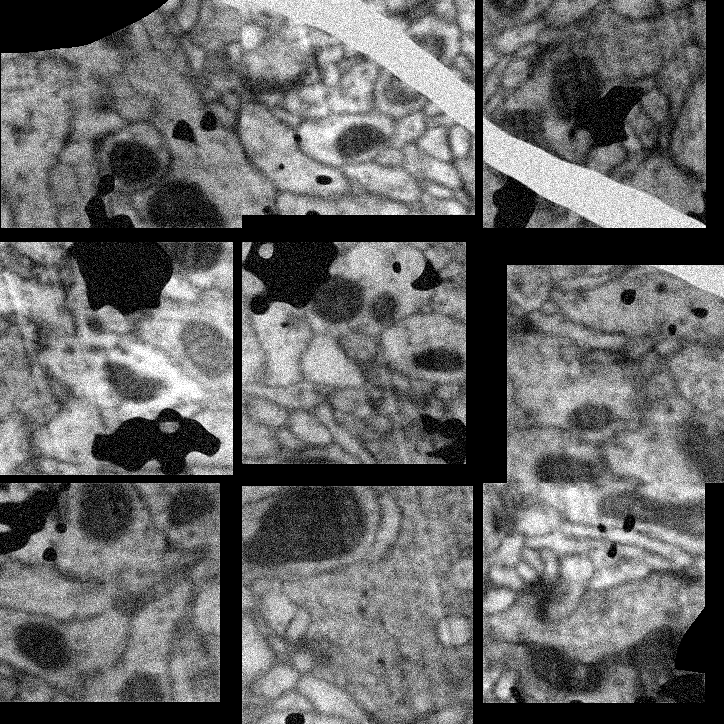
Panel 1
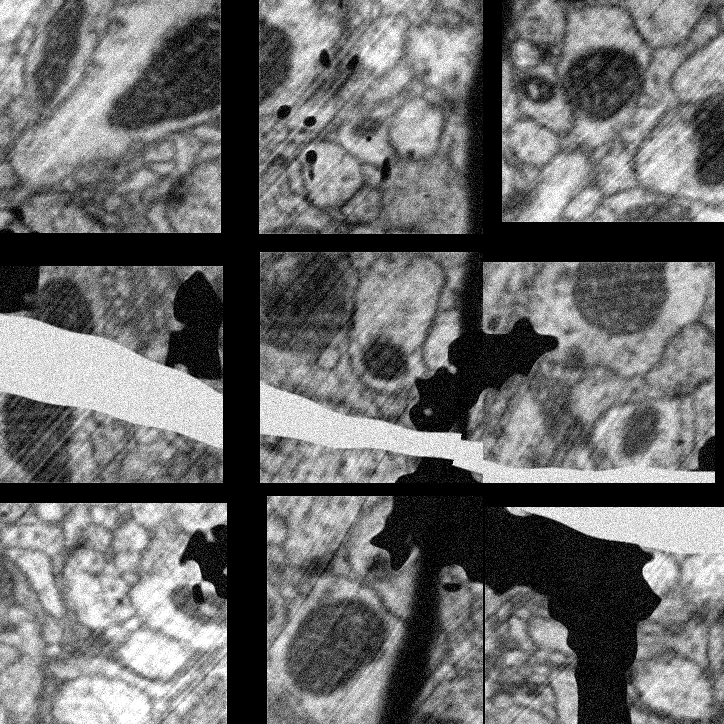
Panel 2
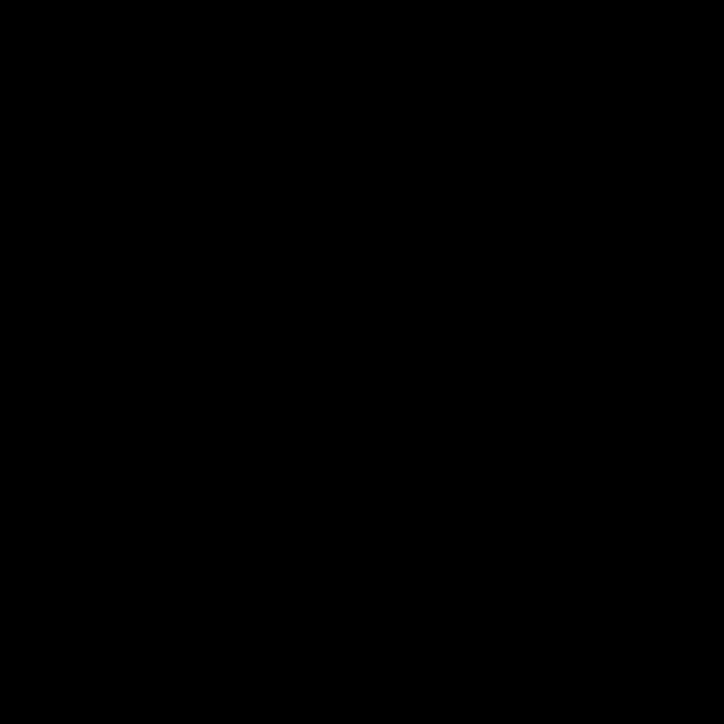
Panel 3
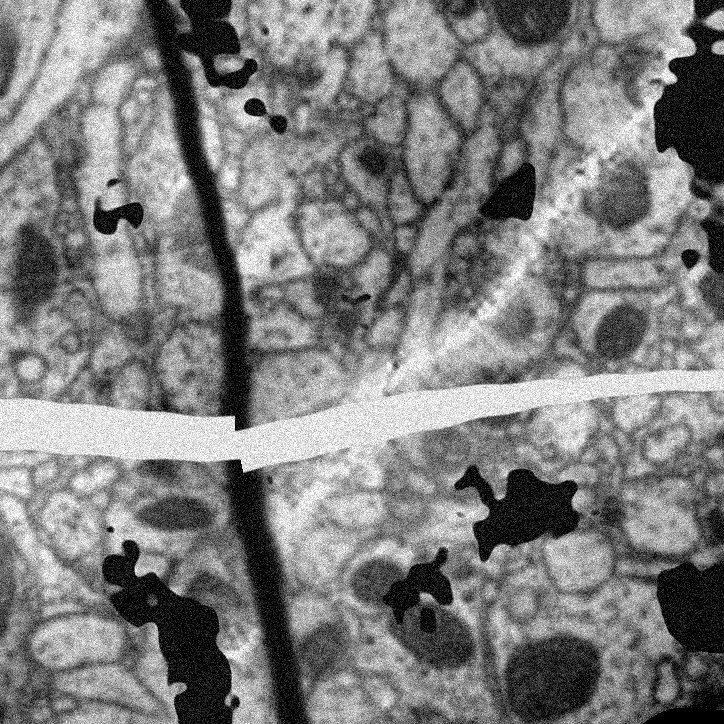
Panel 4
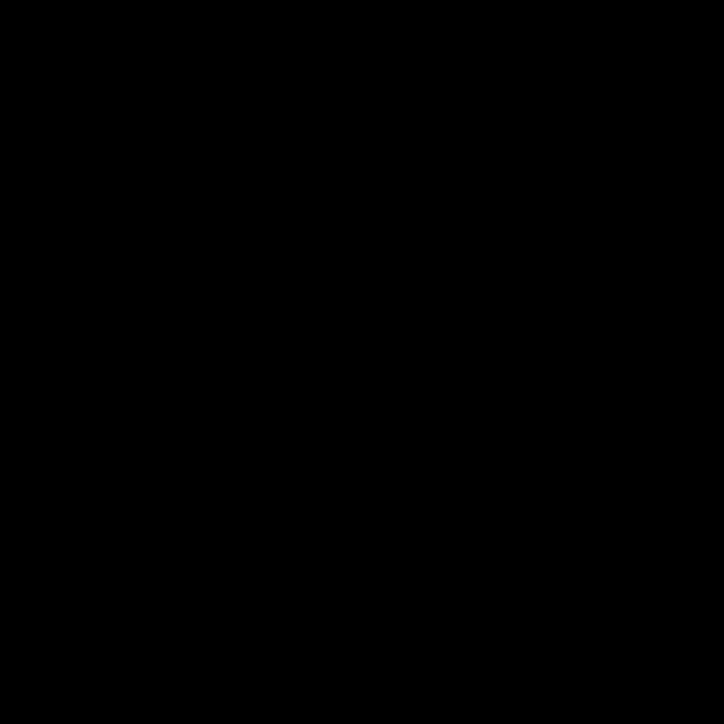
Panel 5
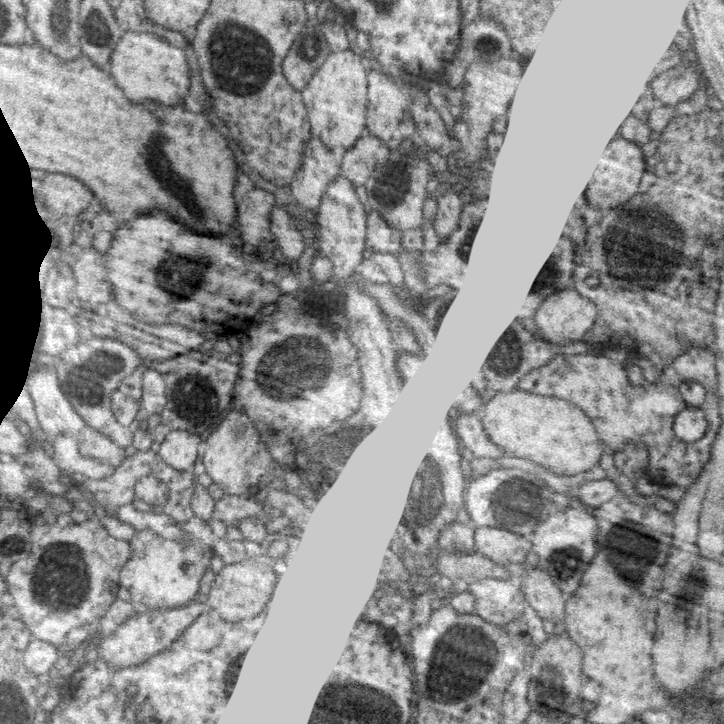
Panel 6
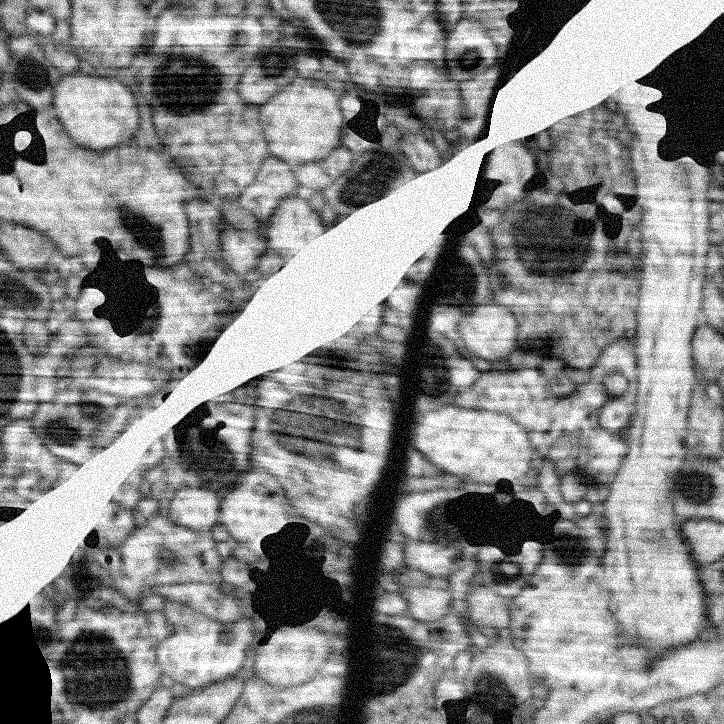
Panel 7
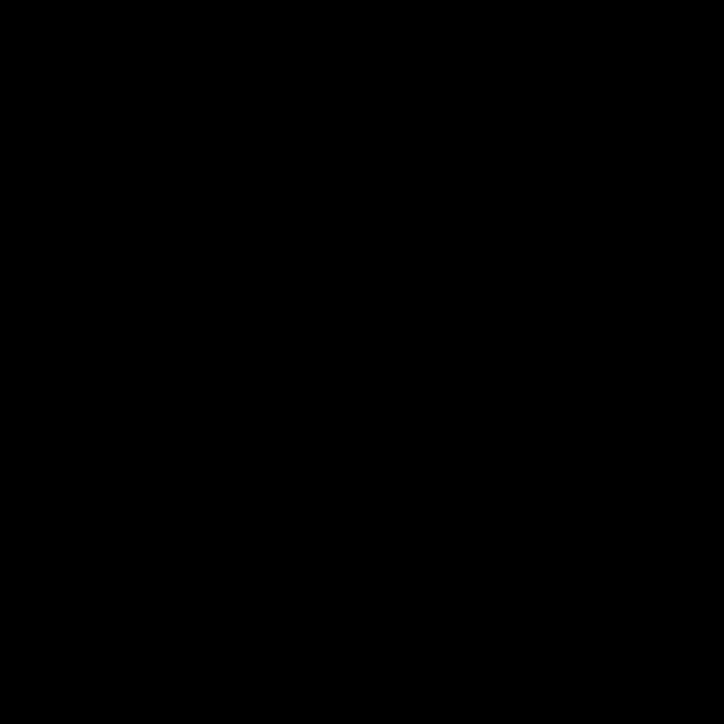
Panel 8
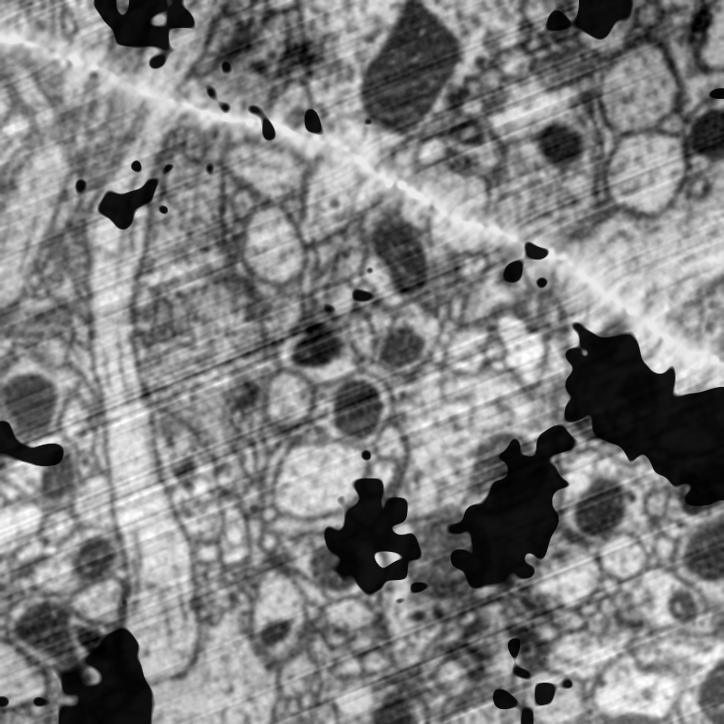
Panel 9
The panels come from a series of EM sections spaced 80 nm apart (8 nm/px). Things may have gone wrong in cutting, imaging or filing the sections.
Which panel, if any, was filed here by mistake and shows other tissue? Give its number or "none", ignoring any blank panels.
1

